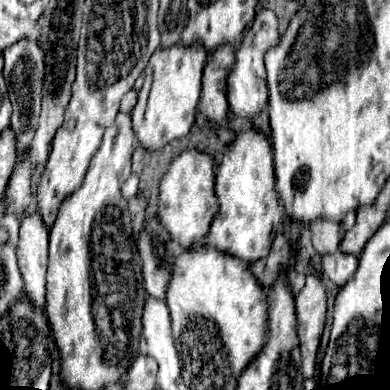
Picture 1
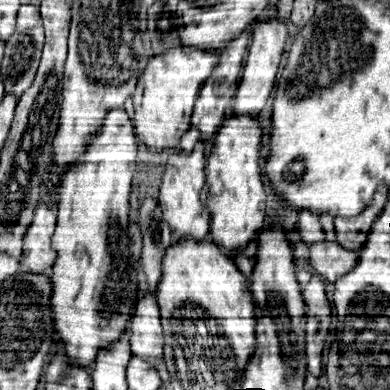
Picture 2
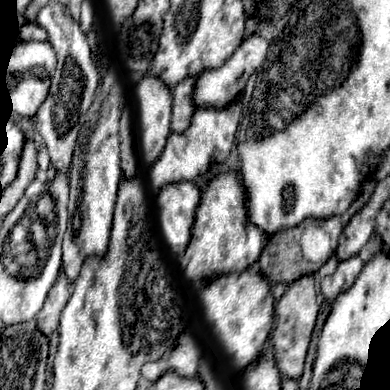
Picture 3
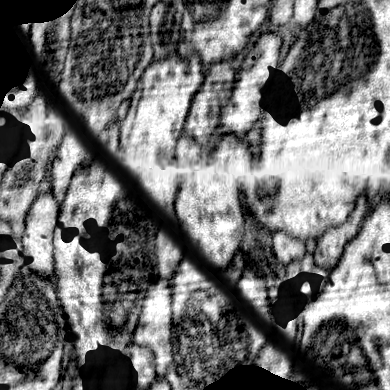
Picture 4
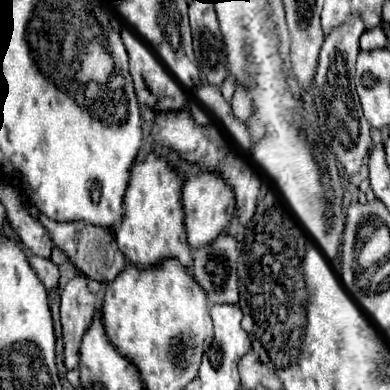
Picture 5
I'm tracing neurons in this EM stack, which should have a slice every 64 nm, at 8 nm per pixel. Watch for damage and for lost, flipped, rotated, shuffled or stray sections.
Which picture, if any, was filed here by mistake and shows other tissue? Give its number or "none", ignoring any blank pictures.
none

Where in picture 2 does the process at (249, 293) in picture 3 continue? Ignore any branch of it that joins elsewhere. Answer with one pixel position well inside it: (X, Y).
(205, 307)

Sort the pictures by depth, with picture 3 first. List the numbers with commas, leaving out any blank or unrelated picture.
3, 5, 1, 4, 2

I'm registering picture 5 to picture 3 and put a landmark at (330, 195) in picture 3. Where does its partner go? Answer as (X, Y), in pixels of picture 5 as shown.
(55, 196)

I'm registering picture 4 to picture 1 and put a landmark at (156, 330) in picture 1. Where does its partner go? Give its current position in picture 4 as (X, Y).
(161, 319)

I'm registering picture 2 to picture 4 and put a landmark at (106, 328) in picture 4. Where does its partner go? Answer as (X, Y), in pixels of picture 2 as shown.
(97, 337)

